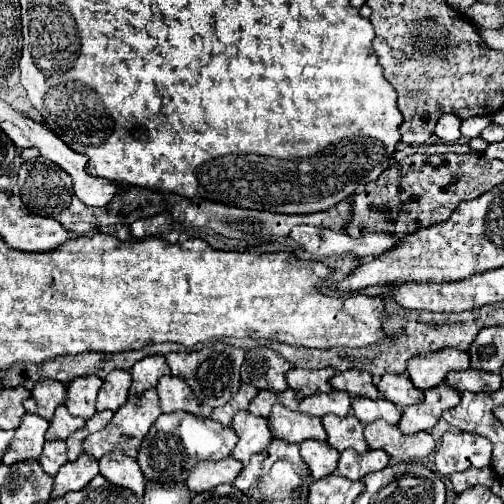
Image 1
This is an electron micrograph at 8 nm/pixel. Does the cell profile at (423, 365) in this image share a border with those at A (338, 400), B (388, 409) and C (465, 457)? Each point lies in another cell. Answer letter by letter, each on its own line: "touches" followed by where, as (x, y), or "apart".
A: apart
B: apart
C: apart

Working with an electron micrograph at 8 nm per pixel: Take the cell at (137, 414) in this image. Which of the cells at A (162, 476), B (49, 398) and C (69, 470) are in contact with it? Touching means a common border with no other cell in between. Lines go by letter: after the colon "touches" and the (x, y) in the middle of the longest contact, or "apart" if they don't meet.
A: touches (146, 434)
B: apart
C: touches (90, 454)

